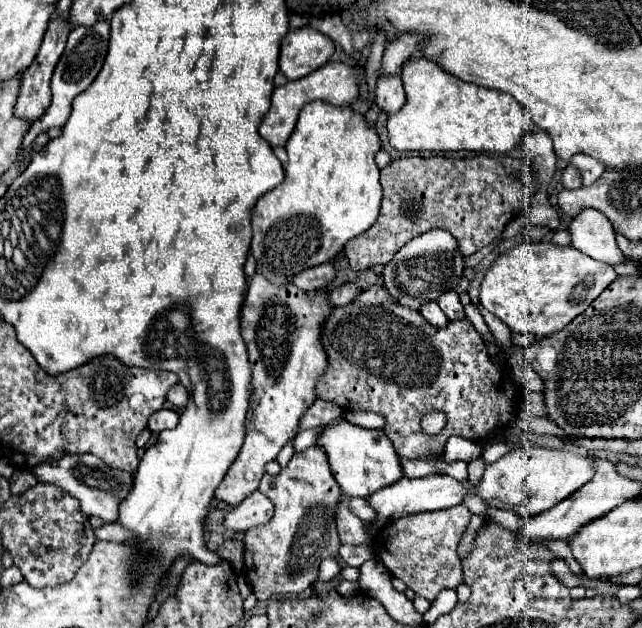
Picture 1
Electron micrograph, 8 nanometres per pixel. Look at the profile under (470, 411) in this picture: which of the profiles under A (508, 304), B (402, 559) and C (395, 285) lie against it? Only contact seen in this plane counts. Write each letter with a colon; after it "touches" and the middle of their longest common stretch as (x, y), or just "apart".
A: apart
B: apart
C: touches (397, 300)

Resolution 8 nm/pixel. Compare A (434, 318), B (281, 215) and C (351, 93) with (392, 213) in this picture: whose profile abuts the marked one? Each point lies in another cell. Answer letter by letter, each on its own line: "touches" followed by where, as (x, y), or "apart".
A: apart
B: touches (377, 216)
C: apart

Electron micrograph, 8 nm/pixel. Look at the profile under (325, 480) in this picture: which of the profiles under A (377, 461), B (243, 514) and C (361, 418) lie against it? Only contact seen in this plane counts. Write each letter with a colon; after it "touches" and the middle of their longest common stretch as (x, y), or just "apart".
A: touches (331, 469)
B: touches (273, 510)
C: apart

